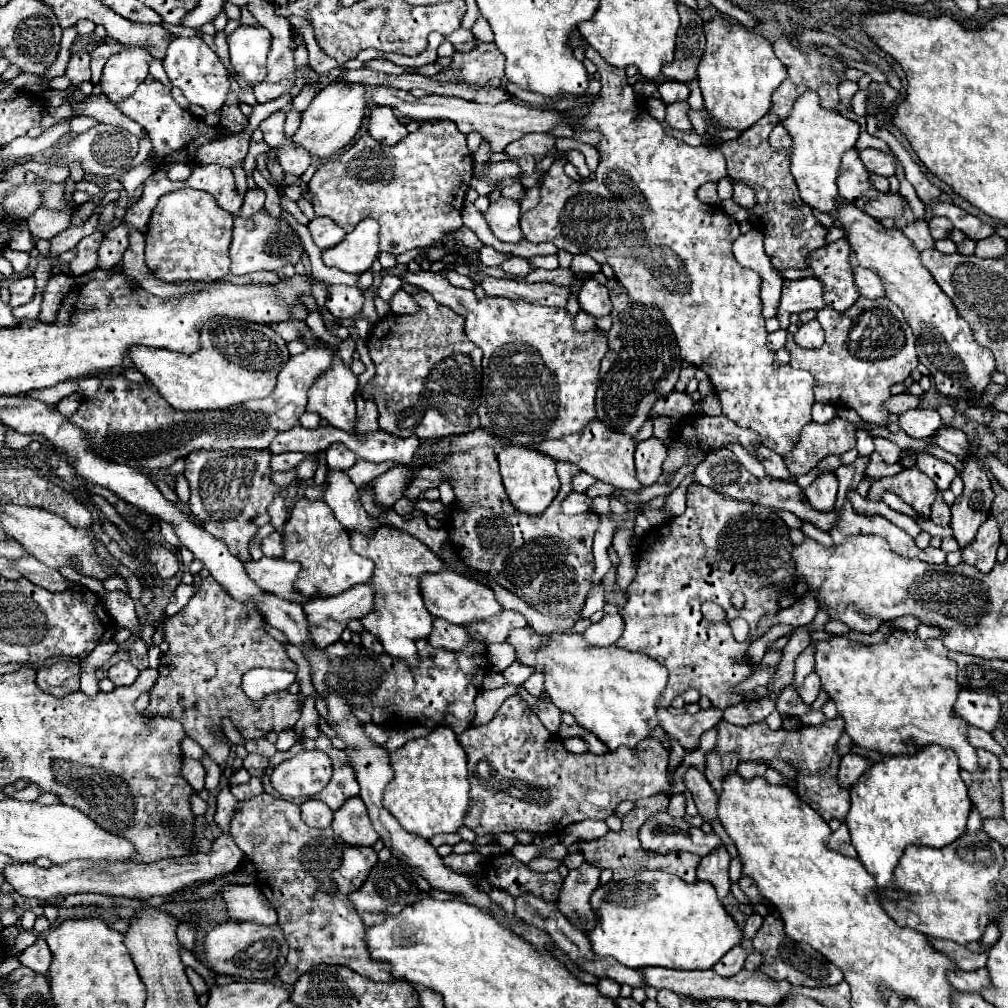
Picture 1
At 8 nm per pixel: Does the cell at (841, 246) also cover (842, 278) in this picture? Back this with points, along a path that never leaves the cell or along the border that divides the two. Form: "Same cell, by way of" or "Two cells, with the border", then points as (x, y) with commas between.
Same cell, by way of (845, 253), (837, 272)

